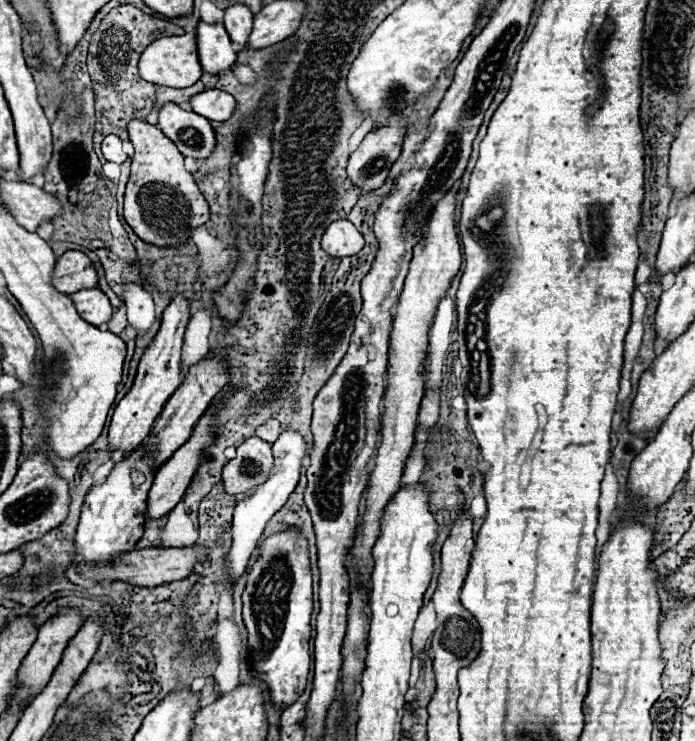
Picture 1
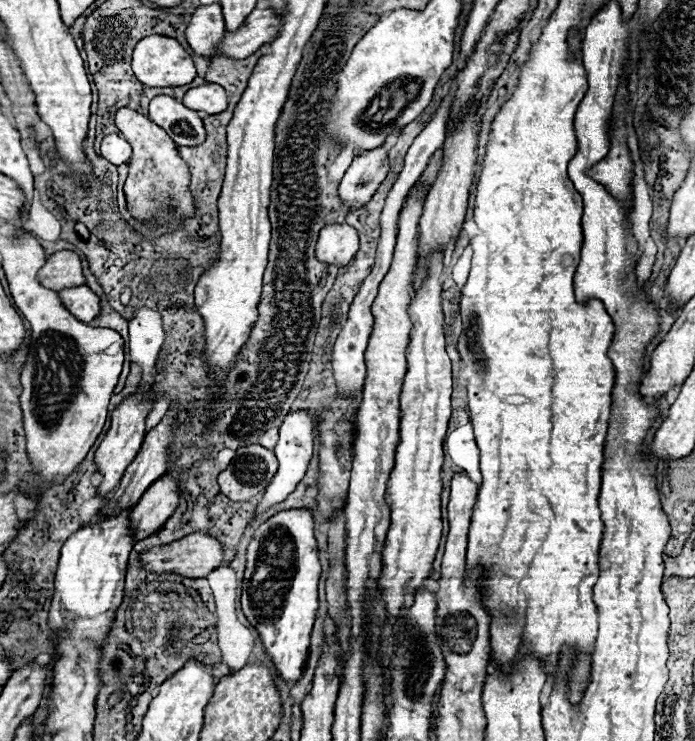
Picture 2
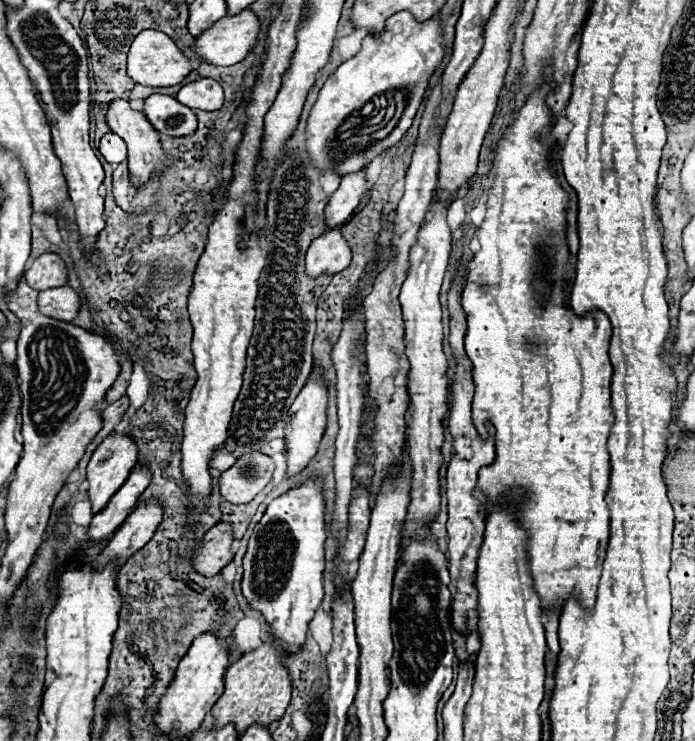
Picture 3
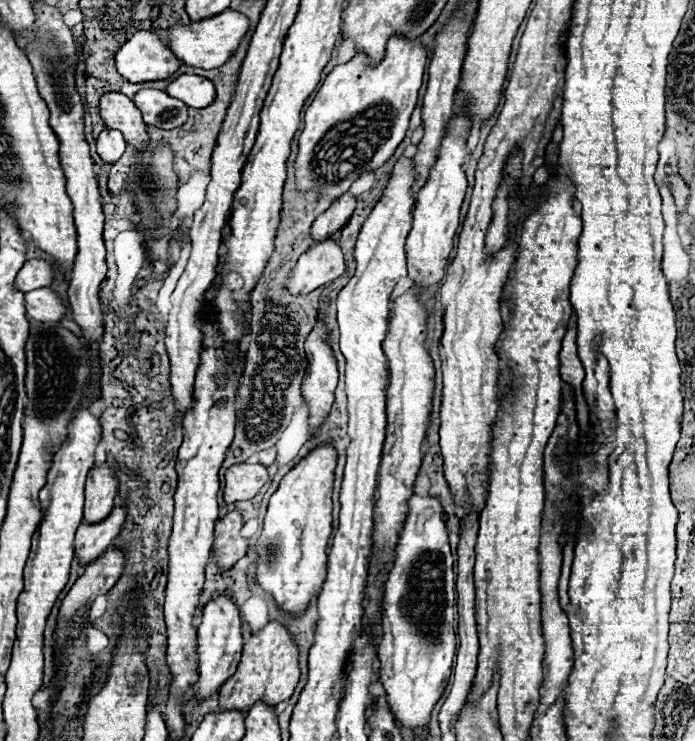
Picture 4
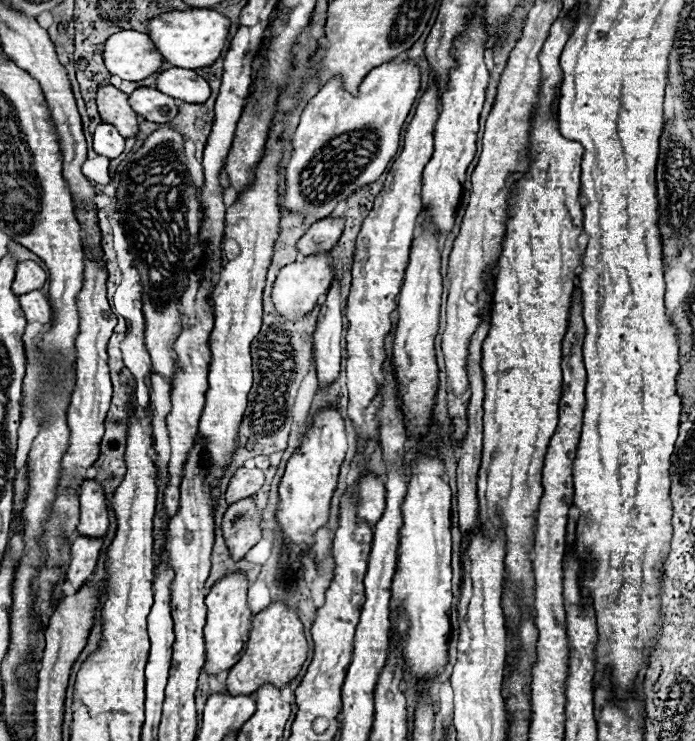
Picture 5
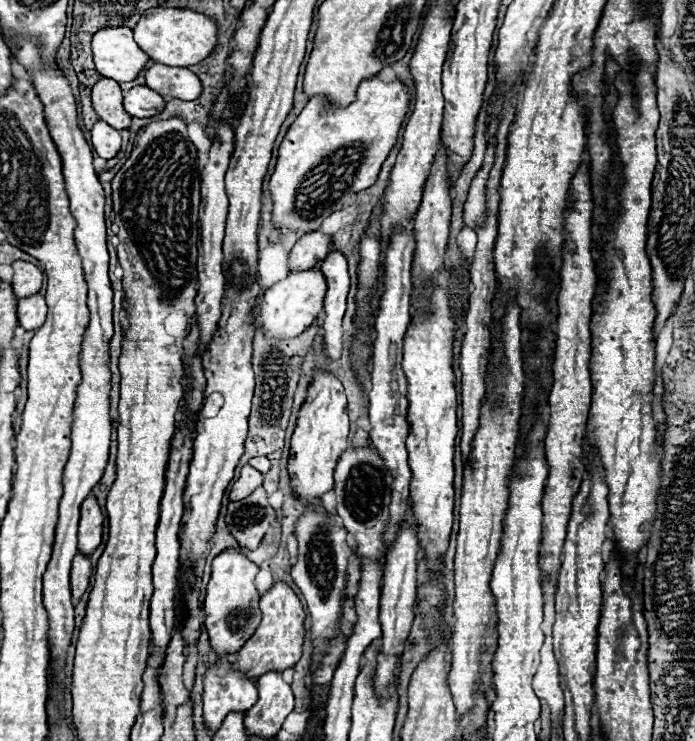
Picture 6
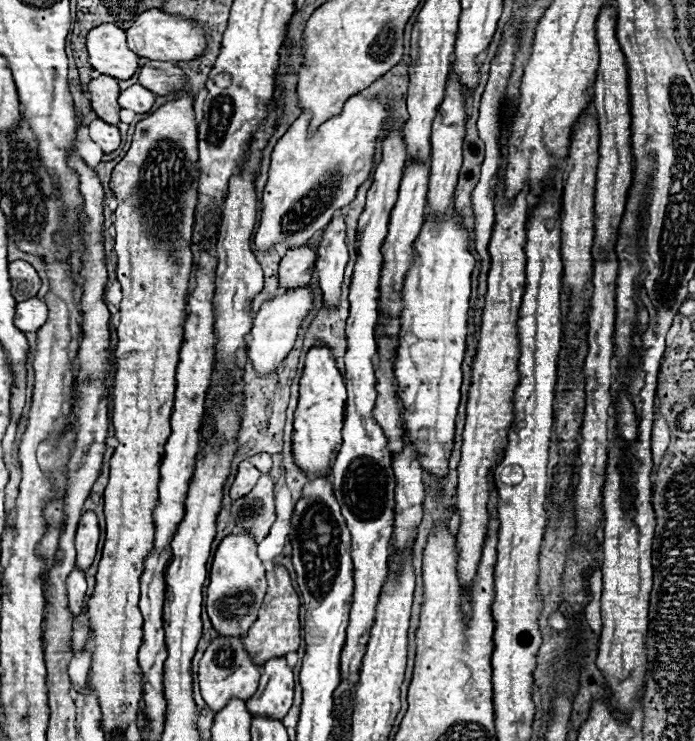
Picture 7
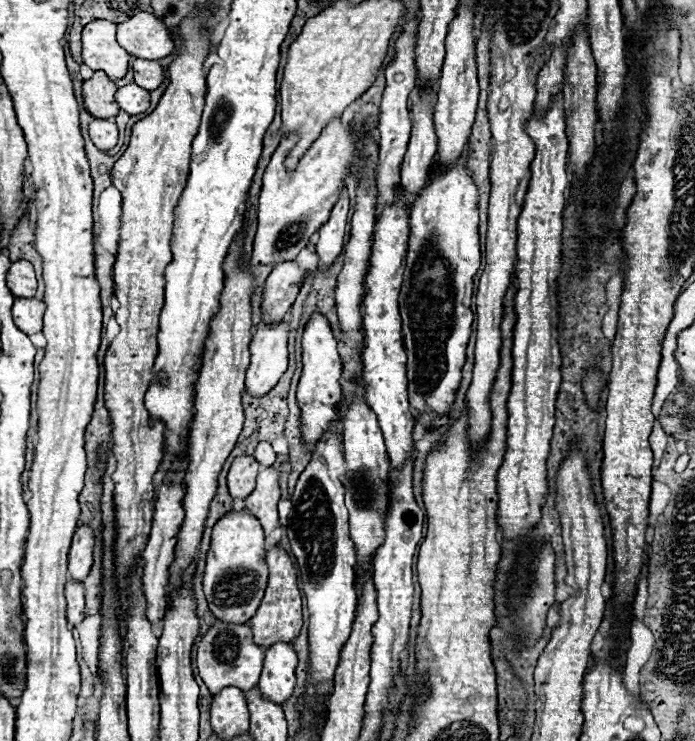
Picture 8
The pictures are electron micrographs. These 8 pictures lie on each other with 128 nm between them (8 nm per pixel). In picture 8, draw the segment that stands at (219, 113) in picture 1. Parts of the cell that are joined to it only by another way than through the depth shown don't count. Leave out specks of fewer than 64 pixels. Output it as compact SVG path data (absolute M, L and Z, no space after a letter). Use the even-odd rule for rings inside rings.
M136 58L132 62L134 68L134 82L146 90L156 90L164 80L164 68L154 60Z

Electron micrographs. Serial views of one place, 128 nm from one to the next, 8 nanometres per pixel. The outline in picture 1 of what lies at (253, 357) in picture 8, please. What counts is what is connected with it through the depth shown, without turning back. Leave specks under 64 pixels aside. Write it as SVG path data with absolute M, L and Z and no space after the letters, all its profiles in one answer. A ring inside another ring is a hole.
M336 220L332 222L326 232L322 234L322 248L326 254L336 258L354 256L362 250L364 238L348 220Z

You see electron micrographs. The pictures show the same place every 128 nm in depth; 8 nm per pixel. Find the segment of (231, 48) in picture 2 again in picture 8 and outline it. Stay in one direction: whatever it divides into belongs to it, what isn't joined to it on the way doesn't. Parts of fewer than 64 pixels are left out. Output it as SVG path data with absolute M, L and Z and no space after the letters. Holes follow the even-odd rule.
M138 12L126 22L118 24L116 40L130 56L138 58L158 60L174 50L170 32L150 12Z

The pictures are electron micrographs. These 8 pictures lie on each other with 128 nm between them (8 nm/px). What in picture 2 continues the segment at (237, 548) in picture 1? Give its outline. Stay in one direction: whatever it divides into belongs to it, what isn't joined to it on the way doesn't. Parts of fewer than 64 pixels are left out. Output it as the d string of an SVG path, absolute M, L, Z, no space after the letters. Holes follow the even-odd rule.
M296 410L296 412L290 412L286 416L286 420L282 422L280 426L280 440L278 440L278 446L274 448L276 456L278 456L278 462L280 462L280 468L274 476L274 480L270 482L270 486L266 488L266 494L262 496L260 504L256 506L256 512L254 514L262 514L266 508L270 508L272 504L276 502L282 502L294 488L296 484L304 478L306 470L308 470L308 464L310 464L310 458L314 454L314 432L316 432L316 426L318 426L318 420L312 412L308 410ZM282 510L258 526L246 552L246 576L240 602L246 618L258 630L266 652L274 660L278 674L290 684L302 678L308 656L310 632L318 612L320 572L314 516L310 510Z

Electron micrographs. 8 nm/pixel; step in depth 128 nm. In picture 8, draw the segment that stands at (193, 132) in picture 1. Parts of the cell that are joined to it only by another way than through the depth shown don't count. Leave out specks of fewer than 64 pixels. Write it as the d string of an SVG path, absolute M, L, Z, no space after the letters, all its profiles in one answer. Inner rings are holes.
M126 84L116 90L116 102L120 110L128 114L140 114L150 106L150 92L136 84Z

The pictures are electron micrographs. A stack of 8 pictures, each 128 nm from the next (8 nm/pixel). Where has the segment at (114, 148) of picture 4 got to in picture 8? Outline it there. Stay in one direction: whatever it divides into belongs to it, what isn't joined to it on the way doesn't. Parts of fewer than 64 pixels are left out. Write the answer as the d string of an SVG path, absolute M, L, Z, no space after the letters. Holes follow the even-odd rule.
M94 118L88 126L88 134L98 150L110 150L118 142L118 128L114 122L108 122L104 118Z

